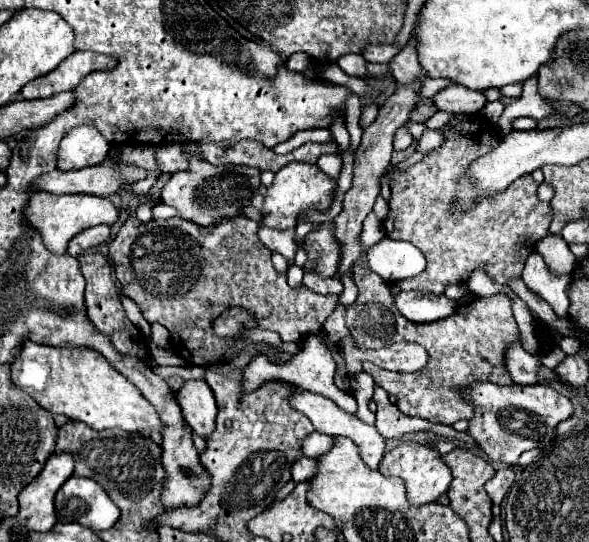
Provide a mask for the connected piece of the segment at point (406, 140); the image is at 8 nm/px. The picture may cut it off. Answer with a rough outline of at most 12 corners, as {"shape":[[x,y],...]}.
{"shape":[[405,126],[395,132],[393,149],[405,150],[411,146],[413,136]]}

